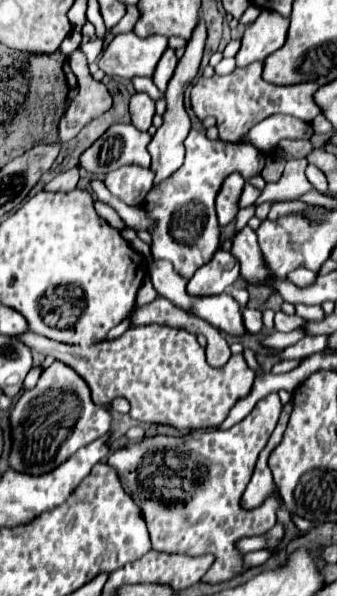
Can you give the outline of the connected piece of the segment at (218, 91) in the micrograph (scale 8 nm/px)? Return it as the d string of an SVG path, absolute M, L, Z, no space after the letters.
M253 62L245 68L235 68L231 74L227 76L217 76L213 74L211 78L199 78L193 88L191 88L191 106L195 110L195 114L203 120L205 116L213 116L217 120L217 130L219 130L219 138L221 140L229 140L229 142L247 142L247 132L261 120L265 120L271 114L291 114L303 122L313 122L313 118L317 114L321 114L321 108L315 104L313 94L317 92L317 82L303 82L301 86L273 86L267 84L261 78L261 70L263 70L263 62Z

